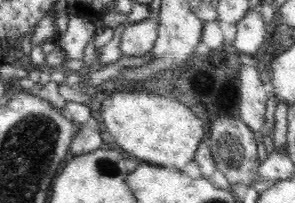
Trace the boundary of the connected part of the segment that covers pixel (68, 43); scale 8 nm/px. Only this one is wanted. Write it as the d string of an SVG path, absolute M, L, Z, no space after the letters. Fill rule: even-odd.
M72 16L68 21L67 30L61 35L56 35L55 43L64 50L65 61L84 60L84 48L96 35L96 27L86 16Z

